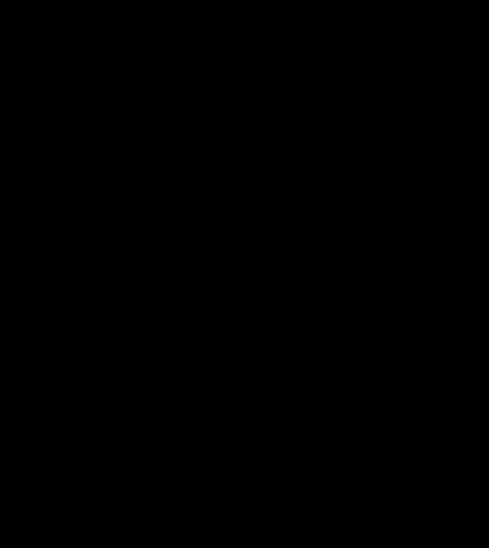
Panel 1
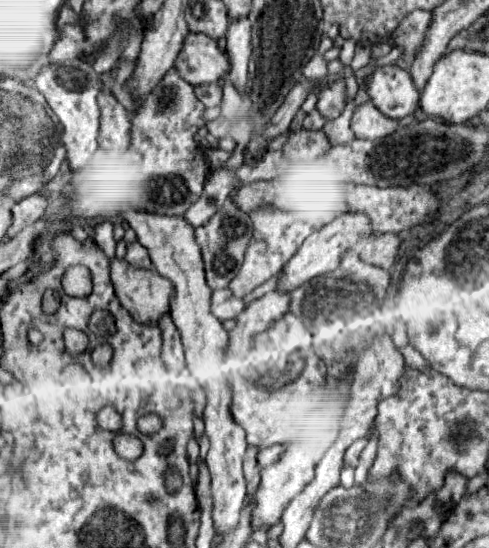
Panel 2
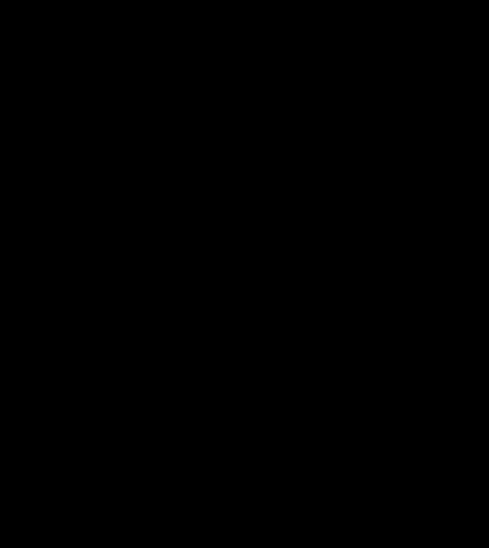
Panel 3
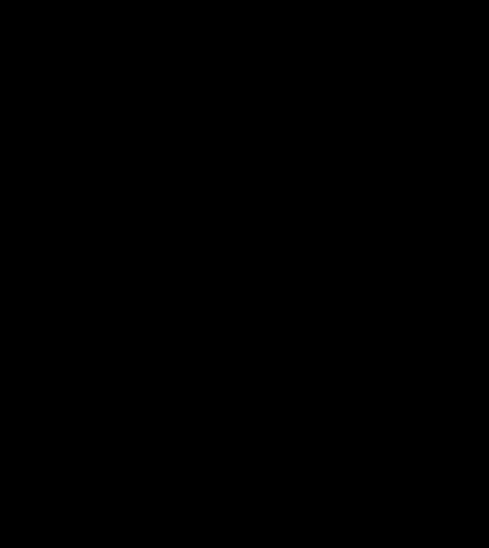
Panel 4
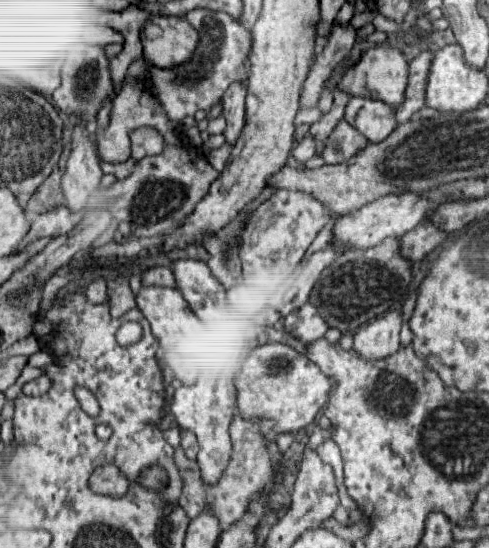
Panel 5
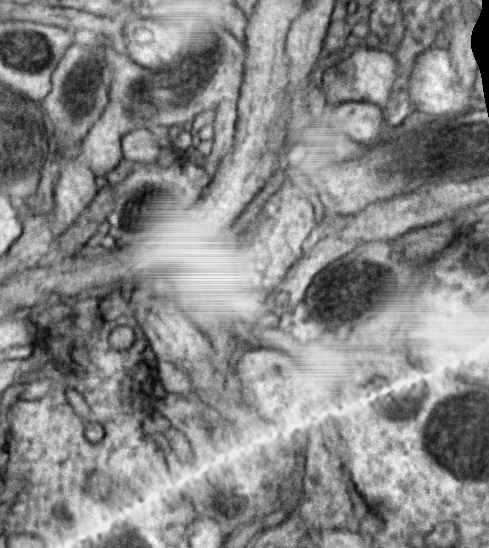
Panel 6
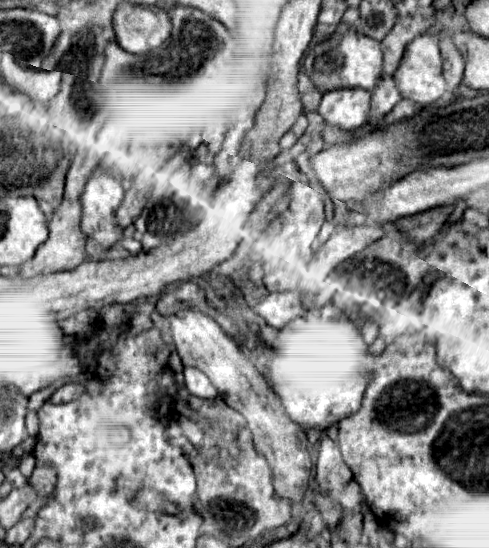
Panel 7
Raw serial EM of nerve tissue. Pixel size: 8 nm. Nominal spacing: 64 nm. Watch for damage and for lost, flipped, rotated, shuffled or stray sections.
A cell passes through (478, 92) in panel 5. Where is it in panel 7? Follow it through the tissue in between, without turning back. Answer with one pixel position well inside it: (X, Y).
(419, 77)

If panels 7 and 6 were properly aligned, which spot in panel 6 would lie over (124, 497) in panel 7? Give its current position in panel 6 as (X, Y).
(98, 494)

